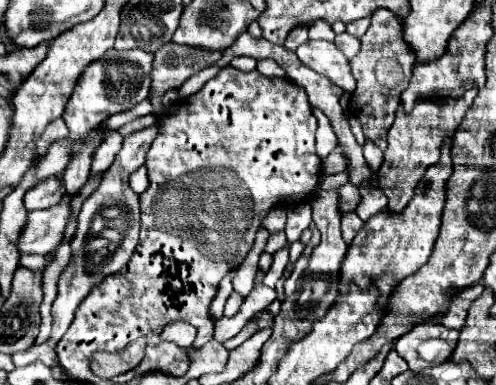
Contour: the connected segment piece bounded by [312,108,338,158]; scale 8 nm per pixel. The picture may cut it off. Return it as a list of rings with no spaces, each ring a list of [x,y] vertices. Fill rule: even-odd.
[[[312,108],[312,114],[318,118],[318,130],[316,130],[316,154],[320,158],[326,158],[336,146],[338,146],[338,138],[330,126],[330,120],[320,114],[320,110]]]

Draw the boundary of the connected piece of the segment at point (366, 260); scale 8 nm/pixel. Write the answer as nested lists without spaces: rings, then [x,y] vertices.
[[[450,140],[442,146],[442,156],[434,168],[428,168],[422,182],[414,190],[414,198],[400,214],[380,212],[370,218],[362,230],[356,234],[352,244],[348,246],[348,254],[342,262],[340,270],[340,294],[346,294],[350,286],[358,286],[360,290],[378,290],[378,304],[384,304],[392,284],[400,282],[402,278],[414,274],[430,256],[434,240],[440,228],[440,216],[444,208],[444,186],[448,176],[452,174],[452,158],[450,158]]]

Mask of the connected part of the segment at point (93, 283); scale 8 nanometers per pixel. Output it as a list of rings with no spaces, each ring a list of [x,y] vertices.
[[[154,124],[150,128],[144,128],[144,130],[134,132],[128,138],[124,138],[124,146],[118,152],[114,164],[104,174],[102,184],[82,204],[82,210],[78,214],[78,230],[76,230],[74,238],[70,240],[72,258],[70,258],[68,266],[62,270],[60,280],[58,280],[58,296],[52,306],[52,316],[54,316],[52,334],[42,346],[32,346],[30,350],[16,352],[12,356],[14,366],[18,366],[18,368],[28,366],[34,360],[44,362],[46,366],[56,366],[54,346],[64,336],[66,328],[70,326],[76,306],[90,294],[92,288],[96,288],[106,276],[116,274],[132,258],[134,248],[138,244],[138,232],[140,232],[140,208],[138,208],[138,194],[134,194],[128,186],[128,176],[144,164],[148,148],[154,142],[154,138],[158,136],[158,130],[160,130],[158,124]]]

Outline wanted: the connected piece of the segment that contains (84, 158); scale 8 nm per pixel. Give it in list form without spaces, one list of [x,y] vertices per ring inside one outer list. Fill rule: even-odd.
[[[94,134],[94,136],[90,138],[90,144],[88,144],[80,154],[76,154],[76,156],[72,158],[72,162],[68,164],[68,168],[64,170],[62,182],[64,182],[64,188],[66,188],[66,194],[68,194],[68,196],[76,194],[76,192],[86,184],[88,174],[90,174],[92,154],[94,154],[94,150],[96,150],[96,146],[98,146],[98,140],[100,140],[100,138]]]

